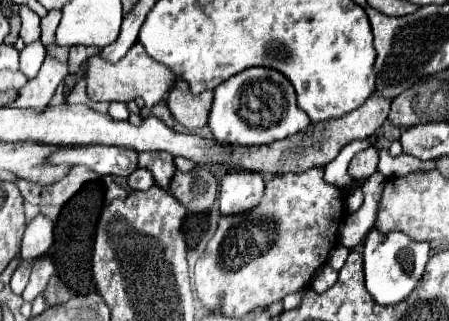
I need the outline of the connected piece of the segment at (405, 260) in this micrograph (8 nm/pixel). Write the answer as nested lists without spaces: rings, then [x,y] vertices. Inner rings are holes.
[[[374,225],[364,239],[364,275],[366,289],[380,305],[394,305],[406,299],[416,287],[418,279],[424,273],[426,261],[430,257],[430,243],[418,243],[400,231],[392,231],[390,235],[382,235]]]

